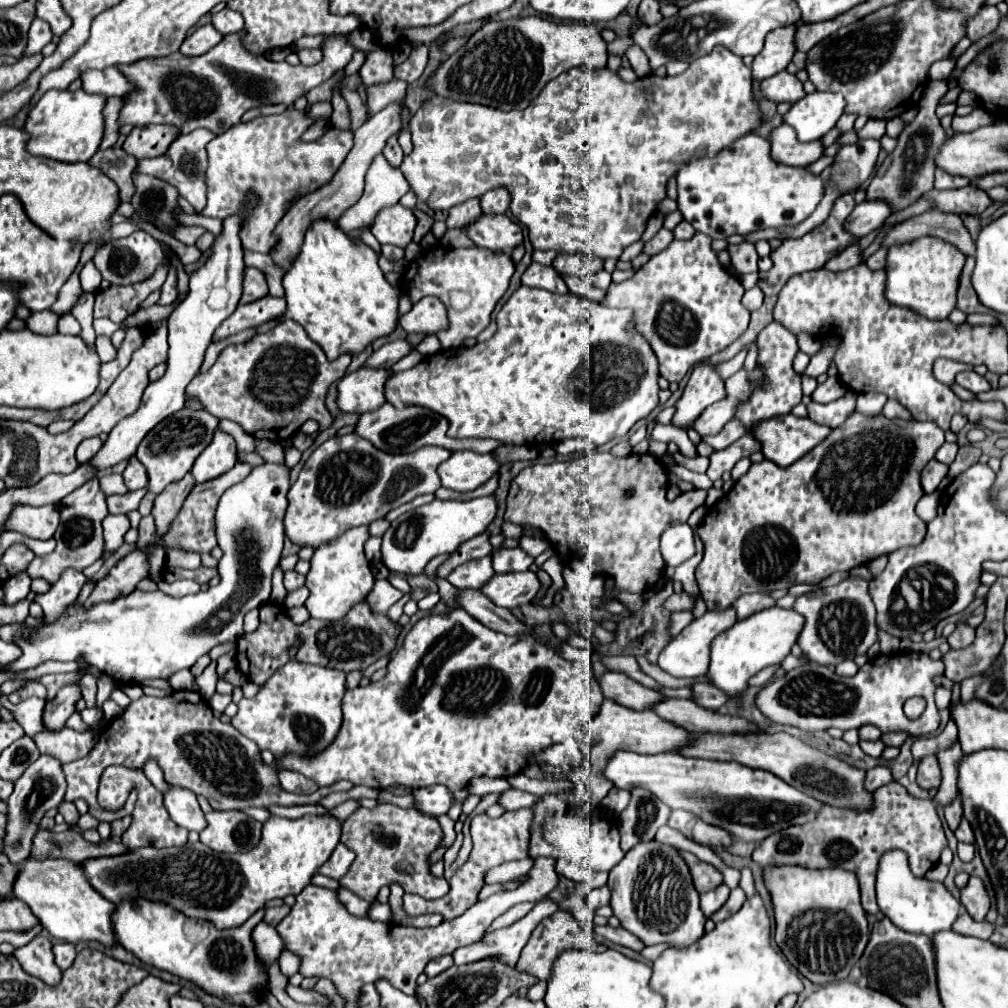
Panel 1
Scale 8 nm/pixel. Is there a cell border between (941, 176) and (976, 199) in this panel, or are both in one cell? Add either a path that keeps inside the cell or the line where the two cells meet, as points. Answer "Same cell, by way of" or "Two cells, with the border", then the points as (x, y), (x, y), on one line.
Two cells, with the border (935, 188), (937, 190), (959, 189), (962, 187), (967, 187), (971, 182)

